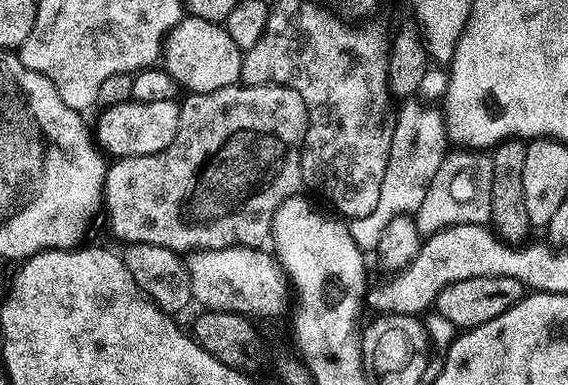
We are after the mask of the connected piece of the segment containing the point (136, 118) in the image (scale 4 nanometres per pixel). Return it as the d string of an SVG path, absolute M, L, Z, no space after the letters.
M132 99L120 105L108 105L102 110L99 122L93 125L94 140L104 154L112 153L110 156L115 159L160 153L169 147L169 143L173 143L173 135L177 135L179 107L178 100L141 103Z

